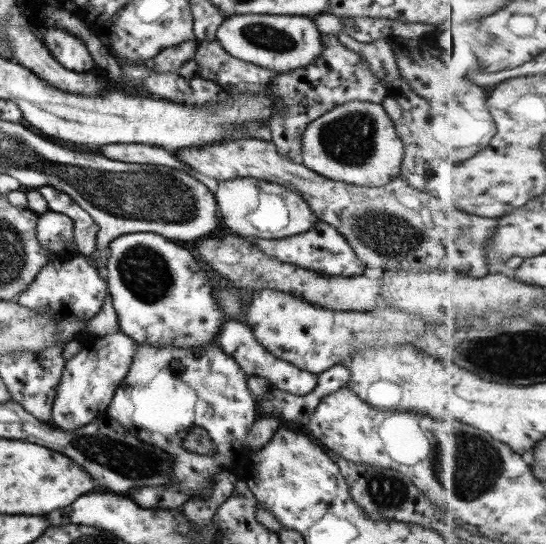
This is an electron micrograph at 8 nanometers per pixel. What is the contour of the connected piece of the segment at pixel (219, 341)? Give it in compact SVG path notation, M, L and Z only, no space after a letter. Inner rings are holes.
M227 319L220 330L216 333L215 344L224 352L225 355L232 357L241 371L248 376L259 376L265 378L277 389L283 390L291 395L307 395L315 387L318 379L317 374L299 369L286 361L277 359L263 347L258 345L251 333L251 330L242 322Z

